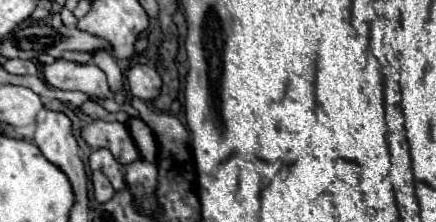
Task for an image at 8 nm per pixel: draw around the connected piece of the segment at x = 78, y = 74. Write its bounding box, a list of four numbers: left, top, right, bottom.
[44,60,112,100]

